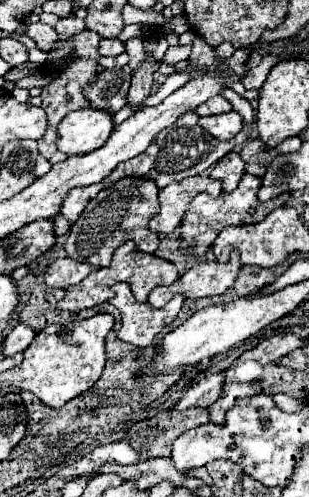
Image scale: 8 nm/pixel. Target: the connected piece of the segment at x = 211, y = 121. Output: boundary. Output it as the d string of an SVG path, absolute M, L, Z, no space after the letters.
M230 110L230 112L224 112L224 114L200 118L198 124L206 132L214 134L214 138L218 138L218 140L230 140L230 138L234 138L242 130L244 120L242 120L242 116L238 112Z

